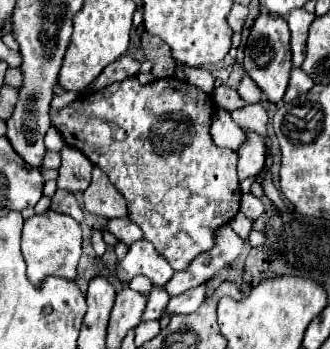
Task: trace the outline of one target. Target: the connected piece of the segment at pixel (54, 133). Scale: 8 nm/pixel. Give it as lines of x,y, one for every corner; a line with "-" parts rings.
51,125
51,129
49,129
47,135
45,135
45,147
47,147
49,151
59,151
63,145
65,145
65,141
63,141
61,131
59,131
55,125

